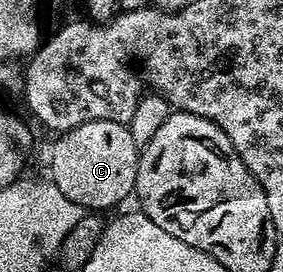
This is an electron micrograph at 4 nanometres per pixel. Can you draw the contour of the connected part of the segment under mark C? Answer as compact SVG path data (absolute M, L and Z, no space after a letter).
M91 121L59 134L52 145L50 180L67 199L85 211L112 209L119 201L133 196L140 149L134 143L127 124L118 121Z

